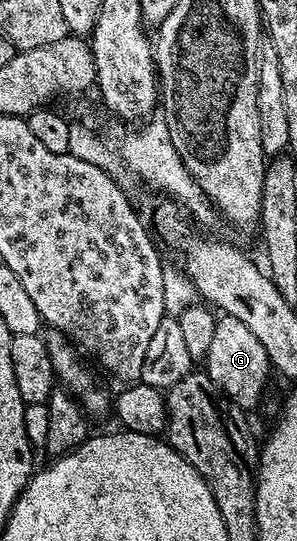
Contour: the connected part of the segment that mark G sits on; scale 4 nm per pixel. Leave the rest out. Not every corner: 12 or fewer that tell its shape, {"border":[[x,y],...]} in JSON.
{"border":[[217,318],[203,364],[245,412],[272,371],[237,318]]}

